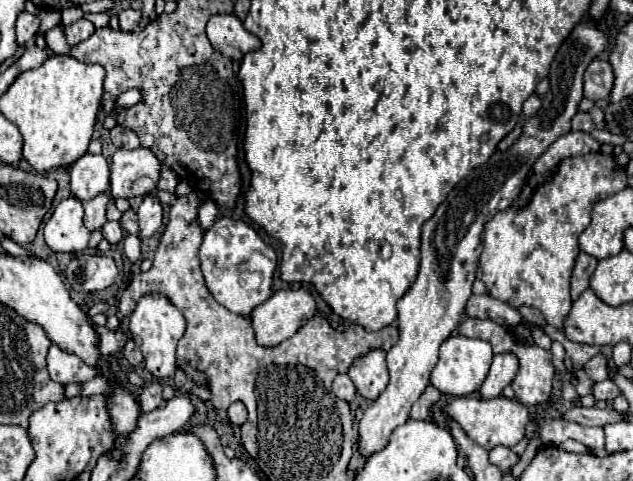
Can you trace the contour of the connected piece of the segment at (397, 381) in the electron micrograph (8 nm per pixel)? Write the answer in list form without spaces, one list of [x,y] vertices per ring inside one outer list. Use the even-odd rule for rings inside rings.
[[[582,22],[578,24],[572,34],[566,38],[566,42],[560,46],[552,68],[550,68],[550,92],[542,98],[542,108],[534,118],[528,118],[524,124],[524,132],[522,136],[514,142],[512,148],[508,148],[506,152],[494,152],[490,156],[490,160],[478,168],[474,168],[462,182],[458,182],[454,186],[454,190],[448,194],[448,198],[438,206],[438,210],[432,214],[432,218],[428,218],[422,224],[422,244],[420,244],[420,272],[416,282],[412,284],[412,288],[398,300],[398,342],[388,350],[388,372],[390,372],[390,382],[384,388],[384,392],[368,406],[368,410],[364,412],[362,420],[360,420],[360,442],[358,442],[358,450],[362,456],[370,456],[378,450],[382,450],[388,442],[388,436],[392,434],[394,428],[402,426],[408,418],[410,418],[410,408],[412,404],[420,398],[420,394],[424,392],[424,388],[430,382],[430,372],[438,362],[438,348],[440,344],[458,328],[462,316],[464,316],[464,308],[468,298],[472,296],[472,282],[476,278],[476,268],[478,268],[478,256],[482,252],[482,234],[484,234],[484,224],[498,212],[506,210],[508,206],[512,206],[512,202],[516,200],[516,196],[520,194],[522,186],[524,186],[524,178],[530,172],[530,166],[536,162],[536,158],[540,154],[546,152],[546,148],[562,134],[570,132],[570,120],[572,116],[578,112],[578,102],[582,100],[582,76],[584,70],[588,68],[588,64],[608,46],[608,36],[592,22]]]

